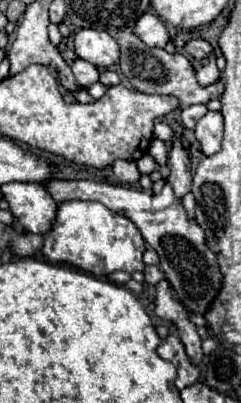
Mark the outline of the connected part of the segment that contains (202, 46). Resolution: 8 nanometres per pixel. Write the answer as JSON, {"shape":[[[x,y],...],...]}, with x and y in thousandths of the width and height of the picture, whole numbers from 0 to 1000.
{"shape":[[[784,97],[759,122],[809,146],[851,146],[876,132],[876,112],[859,102],[842,102],[842,97]]]}

